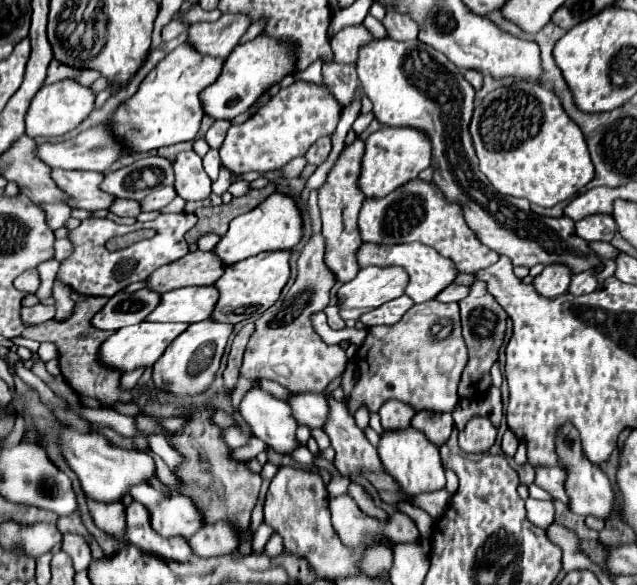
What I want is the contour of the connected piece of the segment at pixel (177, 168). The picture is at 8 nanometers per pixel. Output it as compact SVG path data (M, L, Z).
M193 150L175 156L173 172L175 192L183 200L205 200L211 194L211 180L203 170L201 158Z

